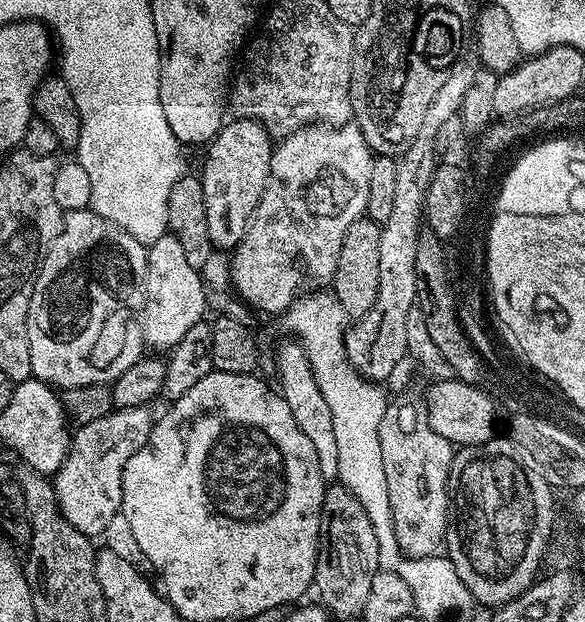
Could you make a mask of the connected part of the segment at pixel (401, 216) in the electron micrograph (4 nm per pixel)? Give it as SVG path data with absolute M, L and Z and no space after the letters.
M457 60L452 65L446 84L438 88L434 104L430 104L426 111L426 120L422 120L418 136L399 159L394 208L390 212L390 220L381 225L378 240L378 300L374 300L374 308L370 308L366 316L355 319L344 333L344 347L350 364L360 373L361 378L377 384L383 383L383 378L390 377L408 354L406 315L410 313L410 308L416 305L418 280L414 272L414 255L424 222L424 201L438 165L436 136L444 129L444 123L453 121L461 113L466 92L474 84L478 71L477 63L472 62Z

